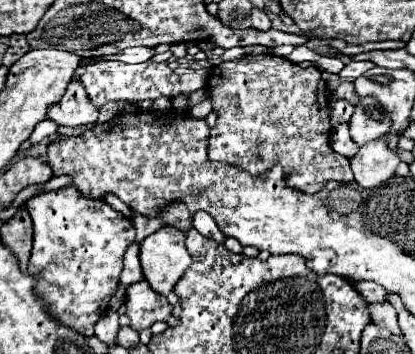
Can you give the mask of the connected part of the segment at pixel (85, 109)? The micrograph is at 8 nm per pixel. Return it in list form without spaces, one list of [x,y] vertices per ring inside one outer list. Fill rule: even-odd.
[[[73,79],[61,97],[61,101],[49,109],[47,117],[57,125],[65,127],[81,127],[81,125],[95,125],[97,123],[97,107],[85,95],[83,85]]]

